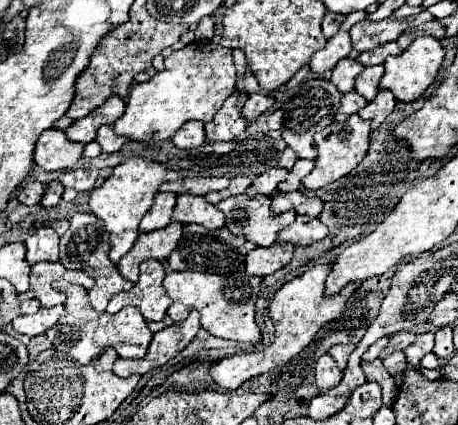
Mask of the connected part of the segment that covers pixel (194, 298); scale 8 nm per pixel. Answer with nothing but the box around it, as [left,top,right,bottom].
[164,271,260,341]

